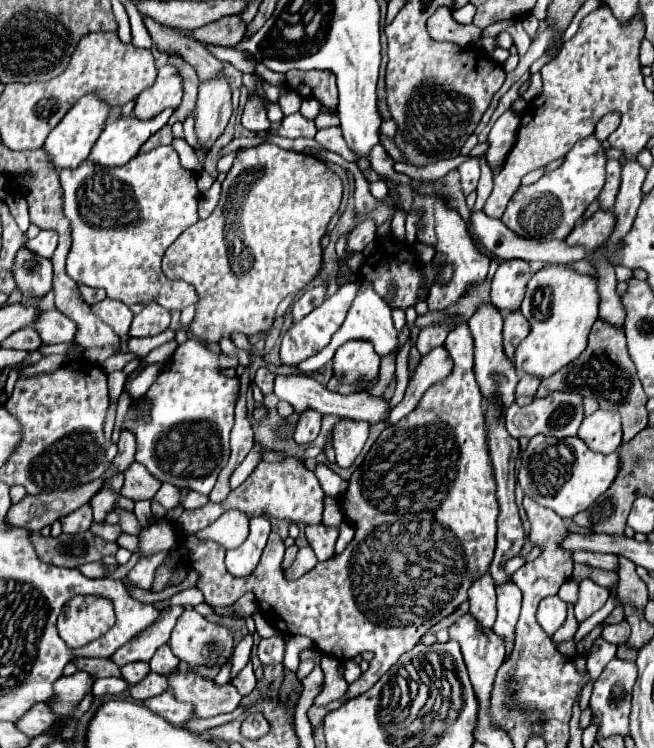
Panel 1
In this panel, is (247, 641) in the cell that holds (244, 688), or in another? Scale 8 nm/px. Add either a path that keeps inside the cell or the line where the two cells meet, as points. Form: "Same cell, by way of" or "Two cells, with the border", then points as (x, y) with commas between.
Two cells, with the border (230, 682), (234, 679), (235, 674), (243, 670), (243, 668), (245, 668), (250, 659)

